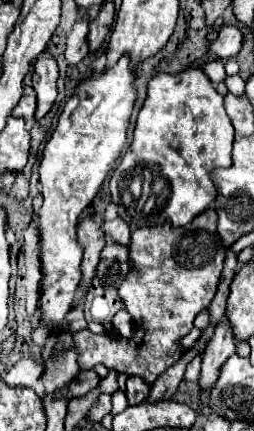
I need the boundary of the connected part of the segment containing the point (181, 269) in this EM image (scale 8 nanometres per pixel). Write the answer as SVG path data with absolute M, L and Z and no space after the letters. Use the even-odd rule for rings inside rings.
M213 209L203 211L197 215L189 225L175 229L171 223L163 223L159 227L139 227L131 233L131 245L129 245L129 263L131 269L125 277L125 281L119 287L119 295L133 317L135 330L131 337L125 338L107 333L94 334L91 331L77 331L75 333L75 347L79 349L79 365L81 369L93 369L97 363L103 363L107 369L117 369L119 373L127 373L129 377L137 375L149 385L167 369L171 367L179 357L181 349L177 347L177 339L185 337L193 329L195 317L205 311L215 297L217 281L221 279L223 261L225 261L225 247L217 235L217 213Z

